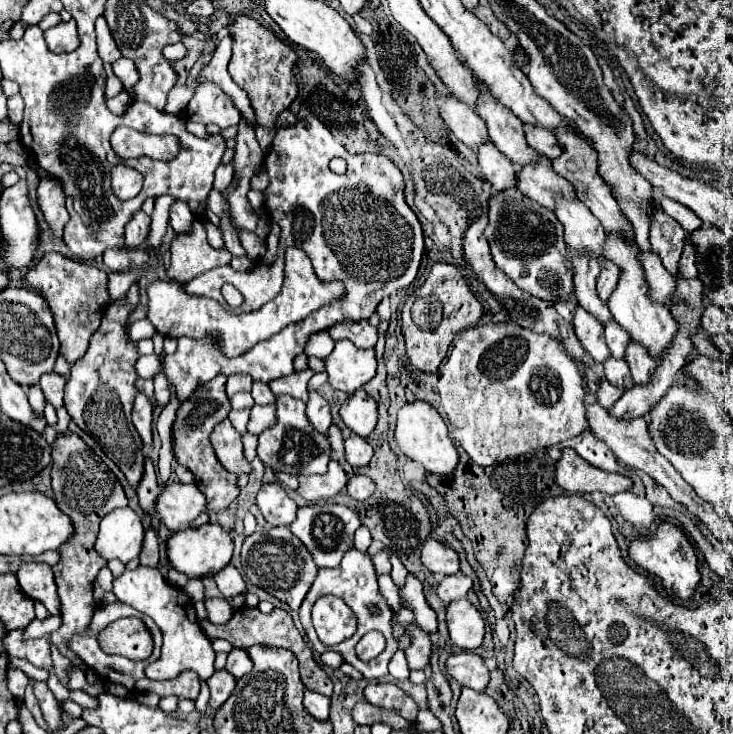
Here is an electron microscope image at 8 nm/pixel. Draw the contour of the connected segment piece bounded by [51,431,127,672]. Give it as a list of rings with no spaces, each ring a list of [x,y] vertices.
[[[67,431],[57,435],[55,443],[53,443],[53,469],[51,469],[51,487],[53,487],[53,499],[57,503],[57,507],[71,519],[73,523],[73,537],[69,541],[65,541],[59,547],[59,563],[53,569],[55,575],[55,583],[57,583],[57,593],[59,593],[59,601],[61,601],[61,627],[51,635],[51,639],[55,641],[55,645],[59,647],[59,651],[71,659],[71,665],[81,667],[83,671],[87,671],[88,667],[73,652],[65,647],[65,643],[69,641],[71,635],[75,633],[83,633],[83,629],[91,623],[93,611],[95,611],[95,603],[93,603],[93,583],[95,577],[99,573],[101,567],[105,567],[105,561],[95,553],[93,543],[99,531],[99,521],[101,517],[105,517],[107,513],[111,513],[115,507],[125,507],[127,505],[127,497],[125,491],[119,483],[119,479],[111,473],[111,469],[91,451],[91,447],[75,433]]]

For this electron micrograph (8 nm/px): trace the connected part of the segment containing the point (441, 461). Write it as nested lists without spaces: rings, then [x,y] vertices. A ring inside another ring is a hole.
[[[413,401],[413,403],[405,403],[399,411],[397,411],[397,427],[395,427],[395,441],[399,445],[399,449],[403,451],[405,457],[421,463],[429,473],[435,475],[449,475],[455,465],[457,465],[457,449],[453,445],[453,441],[447,435],[447,425],[441,419],[441,415],[437,413],[437,409],[425,401]]]

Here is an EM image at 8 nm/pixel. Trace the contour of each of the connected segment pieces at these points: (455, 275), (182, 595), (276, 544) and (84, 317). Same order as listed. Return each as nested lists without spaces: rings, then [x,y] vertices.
[[[435,263],[417,295],[417,299],[407,299],[401,309],[401,333],[405,337],[407,357],[419,371],[437,373],[453,335],[465,327],[477,325],[483,315],[483,305],[467,287],[461,269],[449,263]]]
[[[139,565],[133,571],[125,569],[123,575],[113,581],[113,593],[125,605],[149,615],[163,633],[163,655],[147,667],[147,677],[173,679],[183,671],[195,671],[201,679],[207,679],[211,673],[215,673],[215,667],[213,667],[215,651],[211,647],[209,637],[199,627],[193,601],[183,589],[171,585],[157,567]]]
[[[287,527],[255,531],[253,535],[245,537],[241,549],[241,565],[249,583],[261,587],[279,601],[285,601],[291,609],[299,609],[317,573],[317,567],[311,561],[311,553],[307,553],[305,545]]]
[[[45,253],[27,269],[25,279],[39,295],[45,297],[55,319],[57,335],[61,341],[61,355],[67,359],[67,363],[75,363],[85,355],[91,335],[97,331],[109,305],[111,297],[107,289],[107,273],[95,265],[83,265],[59,253]]]

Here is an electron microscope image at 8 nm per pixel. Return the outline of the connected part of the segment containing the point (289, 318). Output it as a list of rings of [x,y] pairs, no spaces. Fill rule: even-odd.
[[[287,247],[283,289],[273,301],[263,305],[259,311],[233,315],[233,313],[225,311],[215,299],[187,295],[181,289],[181,283],[175,283],[175,281],[153,281],[147,289],[147,295],[149,295],[147,319],[157,327],[159,333],[163,333],[165,337],[173,337],[173,339],[185,335],[195,341],[211,337],[211,339],[215,339],[219,351],[225,357],[239,357],[241,353],[245,353],[259,341],[267,339],[269,335],[279,333],[289,323],[297,323],[297,321],[305,319],[309,313],[323,307],[325,303],[329,303],[333,297],[333,291],[329,285],[325,285],[317,279],[311,259],[305,255],[305,251],[301,251],[297,247]]]

